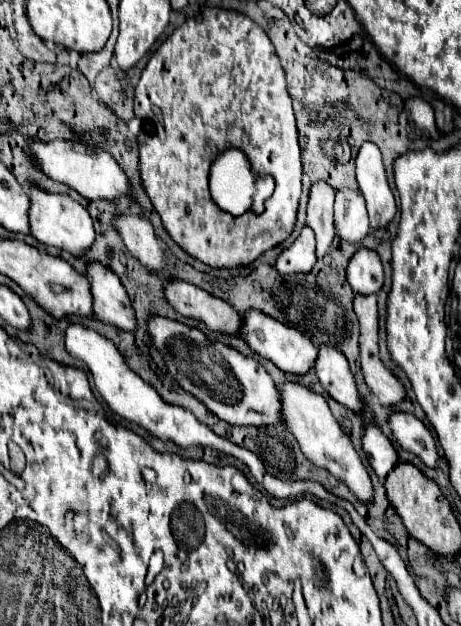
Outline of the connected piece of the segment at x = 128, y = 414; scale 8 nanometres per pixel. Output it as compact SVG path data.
M69 325L67 331L65 331L65 347L67 347L67 351L69 351L71 357L81 359L87 365L87 369L93 373L93 381L95 381L97 391L101 393L101 397L107 401L107 405L117 415L121 415L121 417L125 417L125 419L129 419L133 423L139 423L151 435L155 435L159 439L171 439L171 441L175 441L181 447L203 445L203 447L217 449L217 451L221 451L225 455L237 457L241 463L245 463L249 467L249 471L253 473L253 477L257 479L257 483L263 485L269 495L281 499L281 481L288 480L277 479L271 473L267 473L265 465L261 463L261 459L257 455L253 455L251 451L247 451L247 449L231 443L225 437L215 435L207 425L203 425L201 421L197 421L195 415L189 409L183 409L179 405L171 405L171 403L161 401L159 393L127 367L127 363L123 361L121 353L117 351L117 347L109 339L105 339L97 331L87 329L83 325Z

